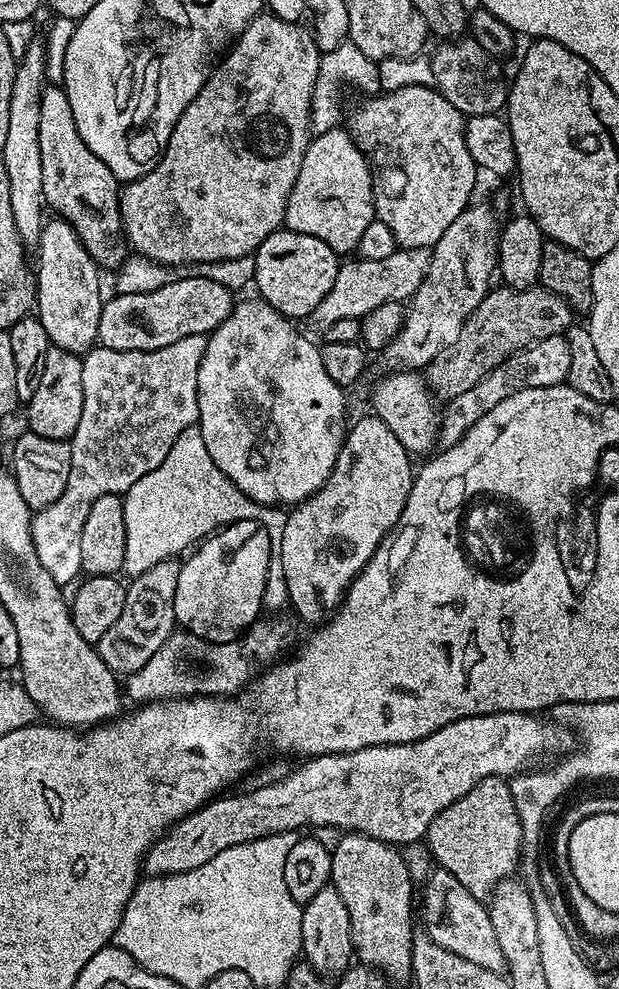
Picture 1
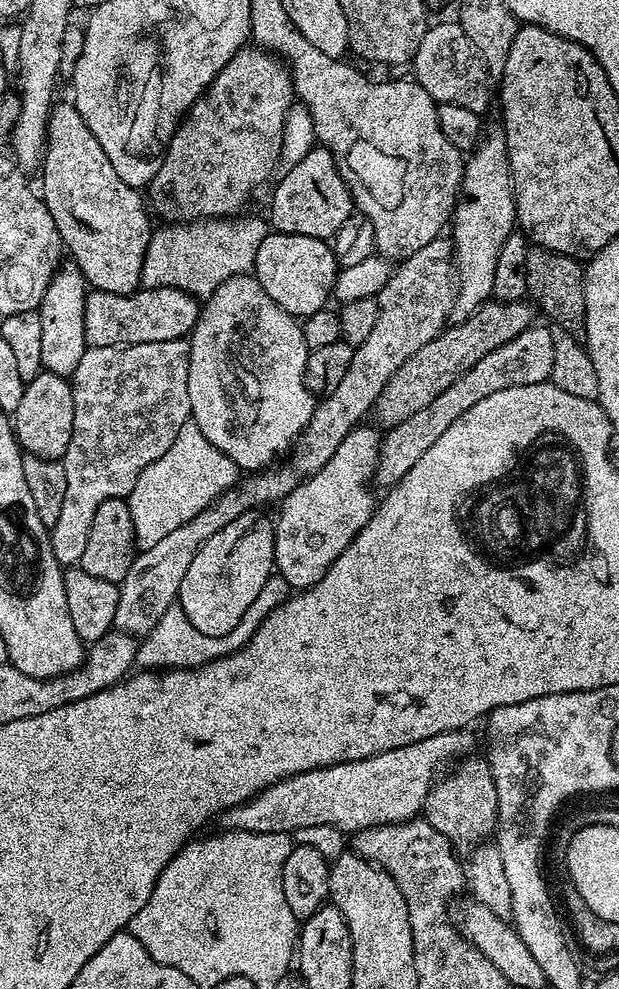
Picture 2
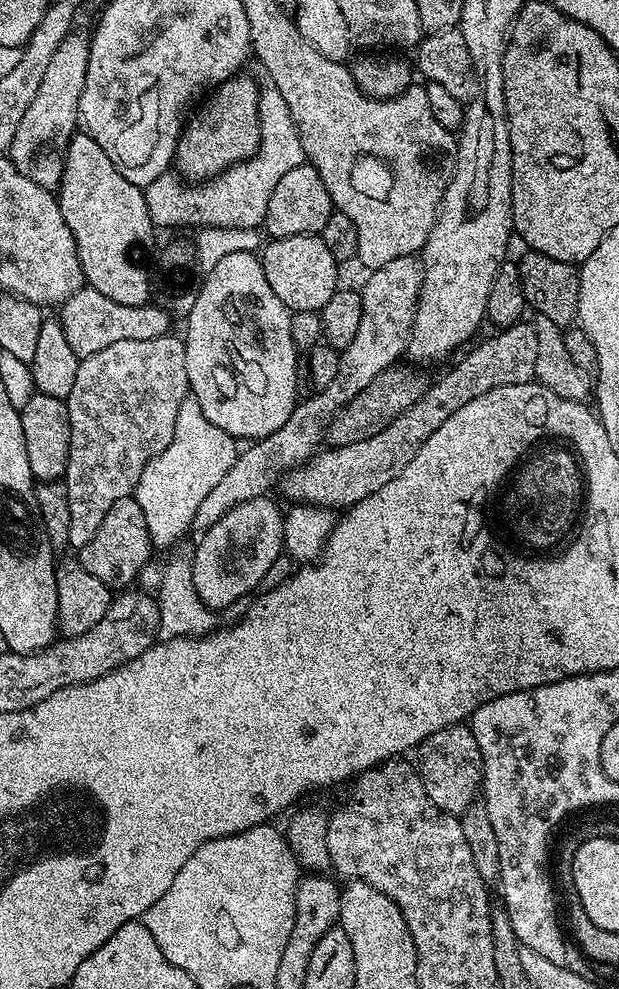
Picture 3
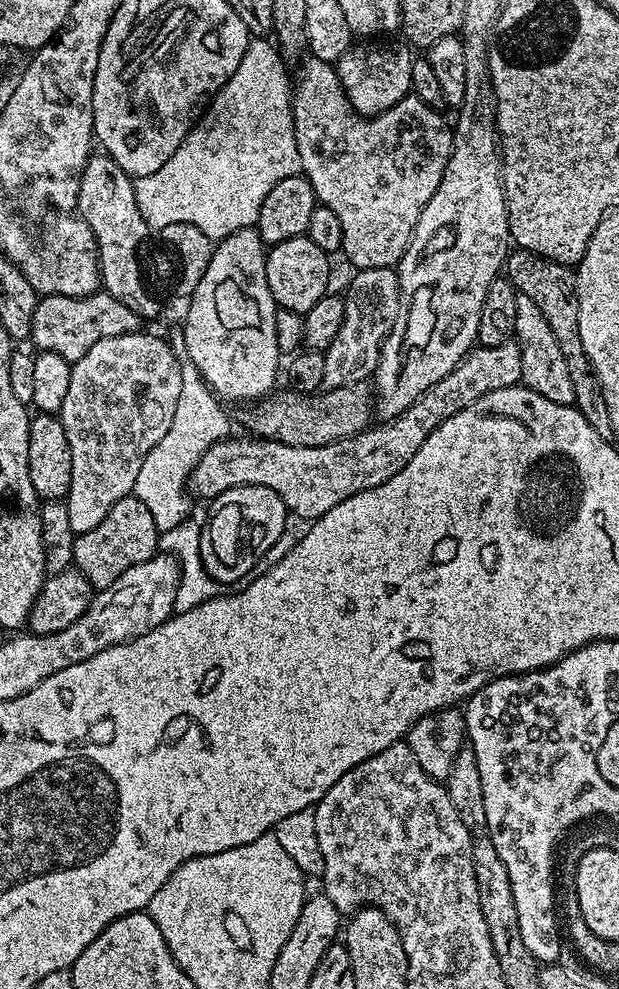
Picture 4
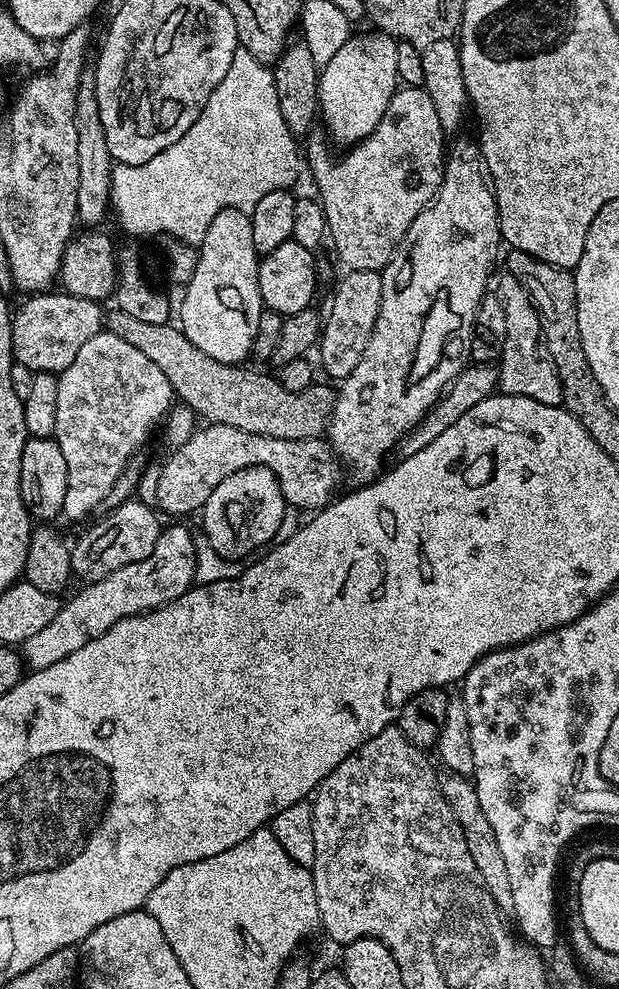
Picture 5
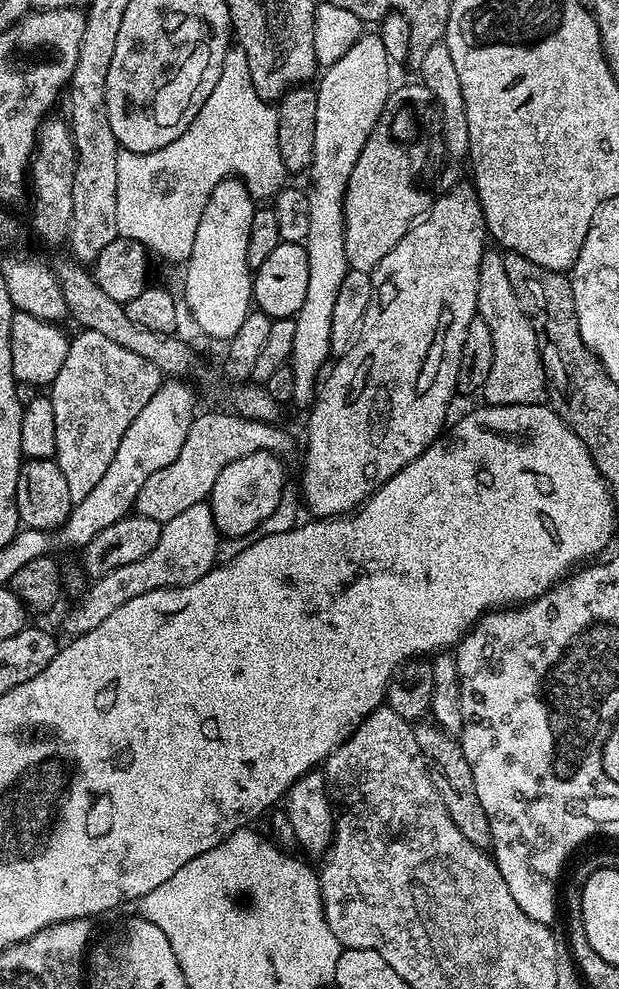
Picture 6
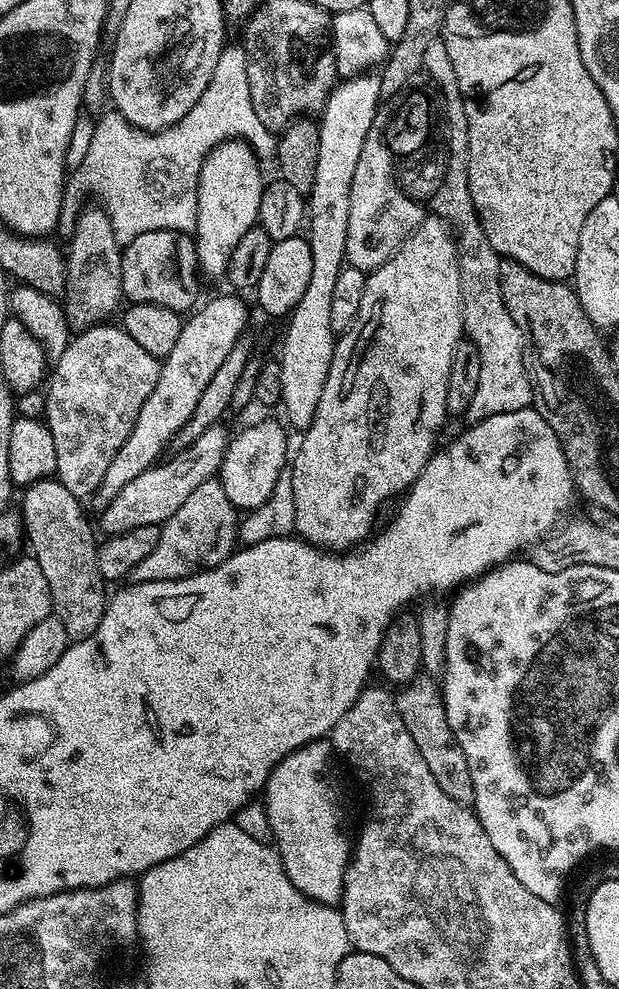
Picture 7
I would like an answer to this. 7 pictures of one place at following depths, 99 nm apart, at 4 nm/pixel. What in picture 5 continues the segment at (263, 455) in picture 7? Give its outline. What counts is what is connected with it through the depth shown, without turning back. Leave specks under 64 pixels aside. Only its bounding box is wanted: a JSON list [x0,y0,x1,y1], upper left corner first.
[202,468,285,562]

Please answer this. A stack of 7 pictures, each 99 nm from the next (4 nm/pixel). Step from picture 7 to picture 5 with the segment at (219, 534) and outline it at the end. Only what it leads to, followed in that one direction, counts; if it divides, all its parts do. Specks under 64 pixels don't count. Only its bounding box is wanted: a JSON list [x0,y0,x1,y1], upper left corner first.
[22,523,196,670]

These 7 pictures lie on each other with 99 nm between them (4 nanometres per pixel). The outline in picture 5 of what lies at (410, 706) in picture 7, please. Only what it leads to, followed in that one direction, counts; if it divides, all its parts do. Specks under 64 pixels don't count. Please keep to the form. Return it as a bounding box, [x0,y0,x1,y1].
[439,770,514,913]

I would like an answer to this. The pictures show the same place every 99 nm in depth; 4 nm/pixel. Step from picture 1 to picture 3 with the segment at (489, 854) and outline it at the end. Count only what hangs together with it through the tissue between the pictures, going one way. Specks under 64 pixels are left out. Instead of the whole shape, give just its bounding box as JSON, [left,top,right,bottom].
[418,723,484,812]

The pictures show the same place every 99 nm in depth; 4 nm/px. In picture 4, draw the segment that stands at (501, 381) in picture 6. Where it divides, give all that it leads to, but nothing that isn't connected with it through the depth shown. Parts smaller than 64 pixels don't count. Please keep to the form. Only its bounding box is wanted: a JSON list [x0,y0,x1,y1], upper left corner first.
[512,294,575,405]

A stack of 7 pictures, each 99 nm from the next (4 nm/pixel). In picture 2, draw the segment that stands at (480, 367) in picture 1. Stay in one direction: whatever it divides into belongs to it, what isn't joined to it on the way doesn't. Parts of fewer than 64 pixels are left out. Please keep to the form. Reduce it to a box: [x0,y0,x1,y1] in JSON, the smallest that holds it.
[374,298,534,430]

